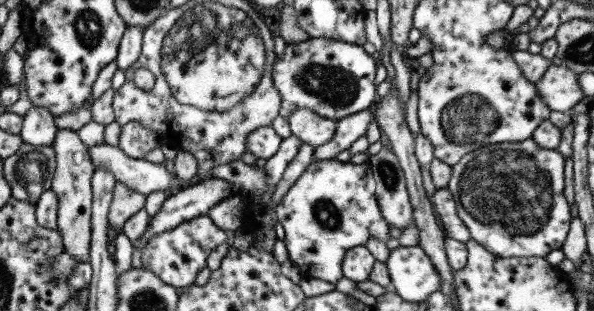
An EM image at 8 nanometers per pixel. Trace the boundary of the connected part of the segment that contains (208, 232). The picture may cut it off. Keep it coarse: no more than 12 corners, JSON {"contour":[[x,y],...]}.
{"contour":[[206,215],[154,234],[141,267],[174,287],[193,284],[219,244],[253,243]]}

